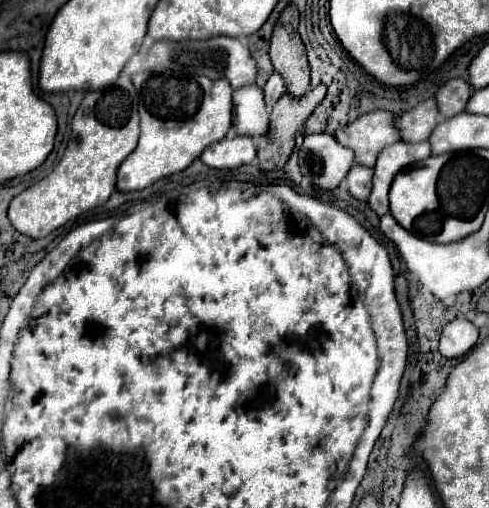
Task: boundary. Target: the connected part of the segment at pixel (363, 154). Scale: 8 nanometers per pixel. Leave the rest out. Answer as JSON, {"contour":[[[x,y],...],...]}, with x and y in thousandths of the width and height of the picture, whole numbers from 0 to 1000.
{"contour":[[[759,219],[714,242],[685,262],[685,274],[722,293],[726,317],[742,329],[767,329],[771,305],[783,289],[816,278],[816,254],[808,246],[808,226],[796,219]]]}

